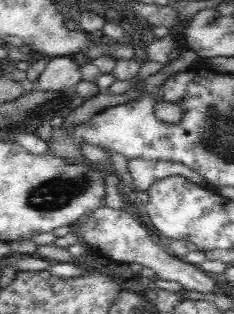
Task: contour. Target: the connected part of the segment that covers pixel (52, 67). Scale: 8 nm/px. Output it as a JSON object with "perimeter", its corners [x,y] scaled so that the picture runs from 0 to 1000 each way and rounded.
{"perimeter":[[[295,178],[226,182],[171,232],[145,283],[171,293],[282,290],[342,258],[342,210]]]}

